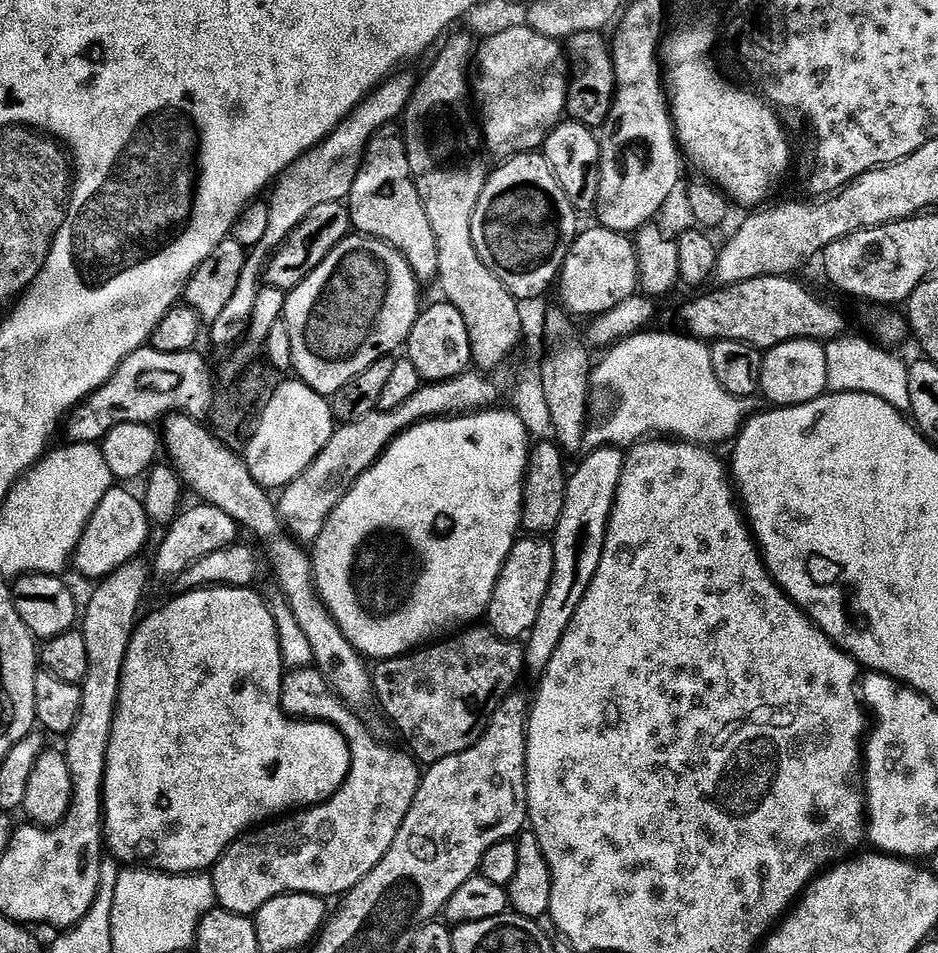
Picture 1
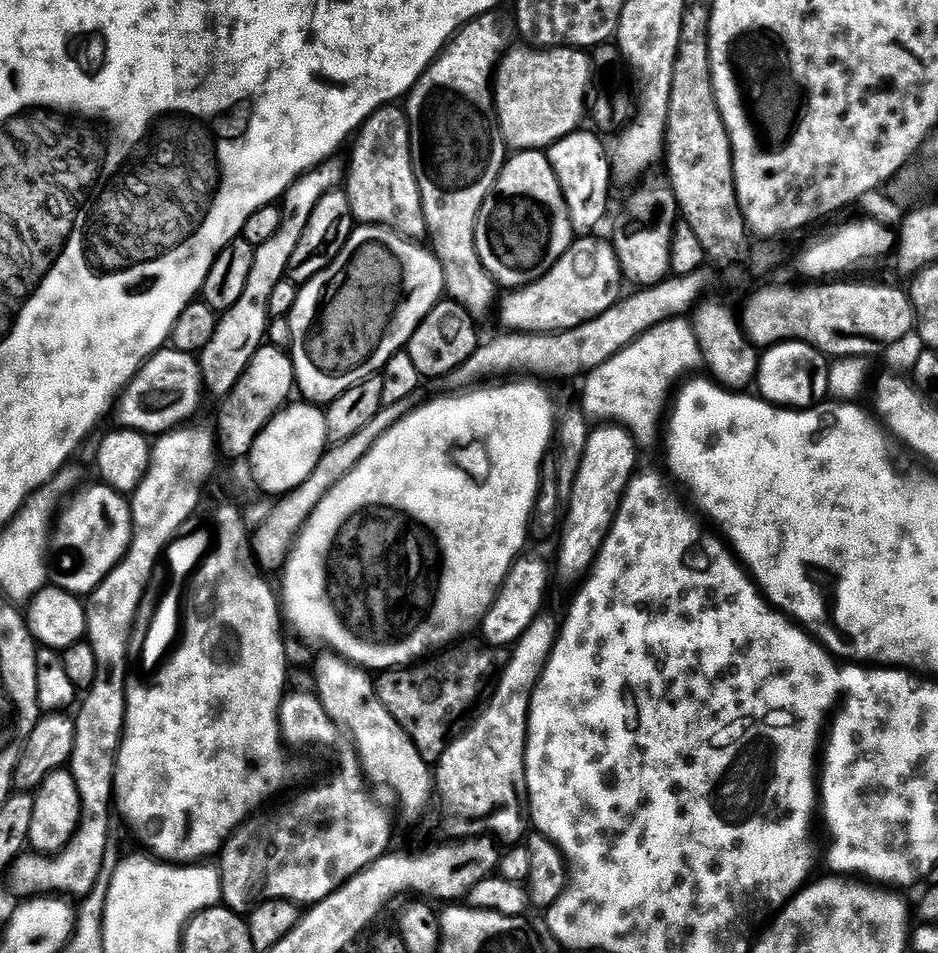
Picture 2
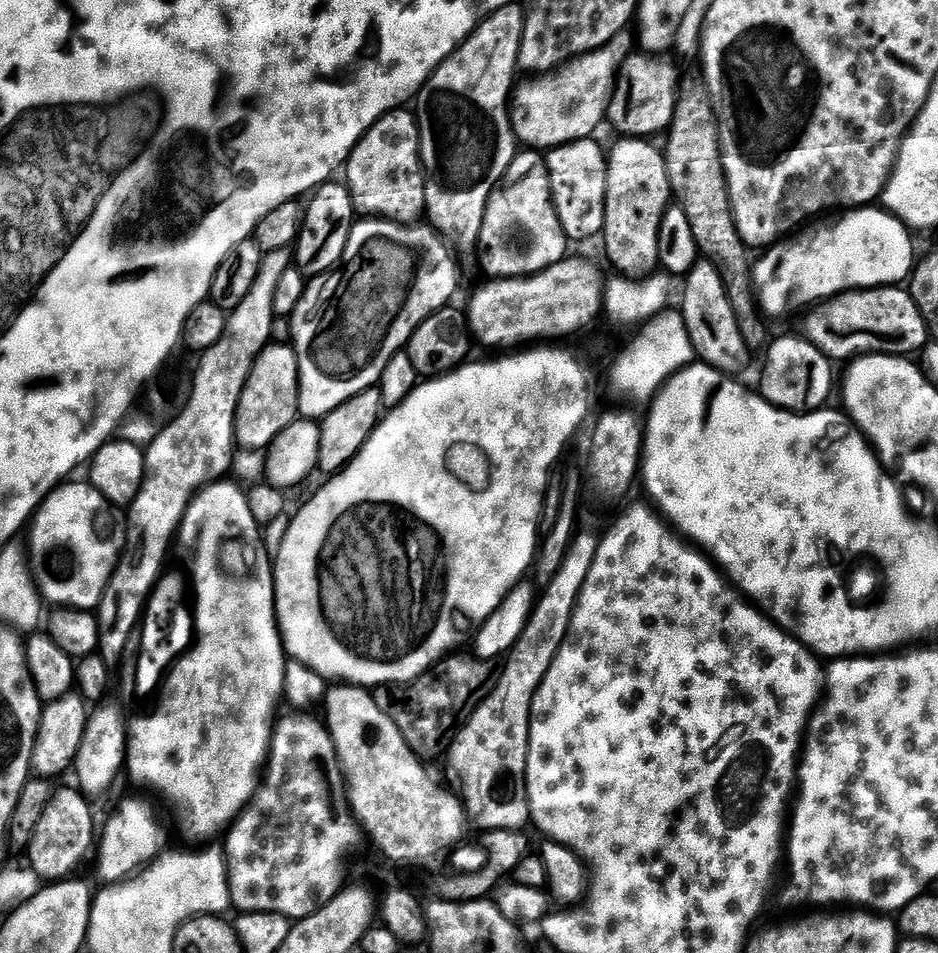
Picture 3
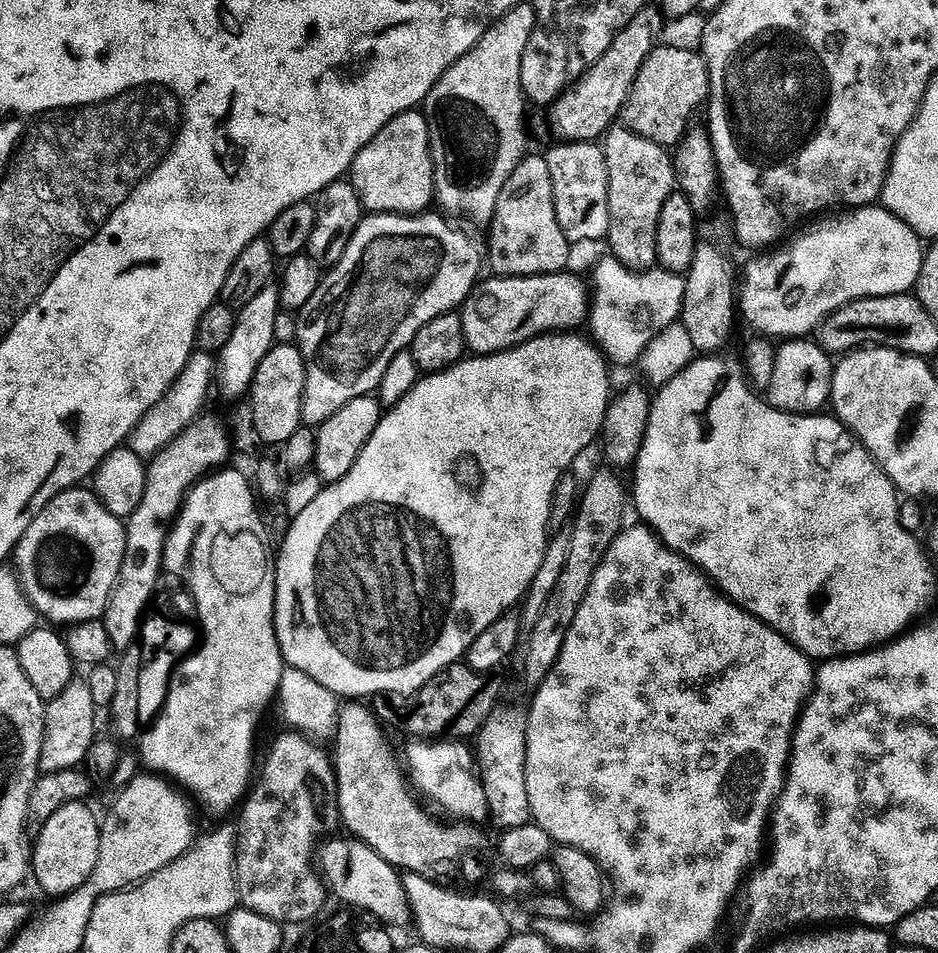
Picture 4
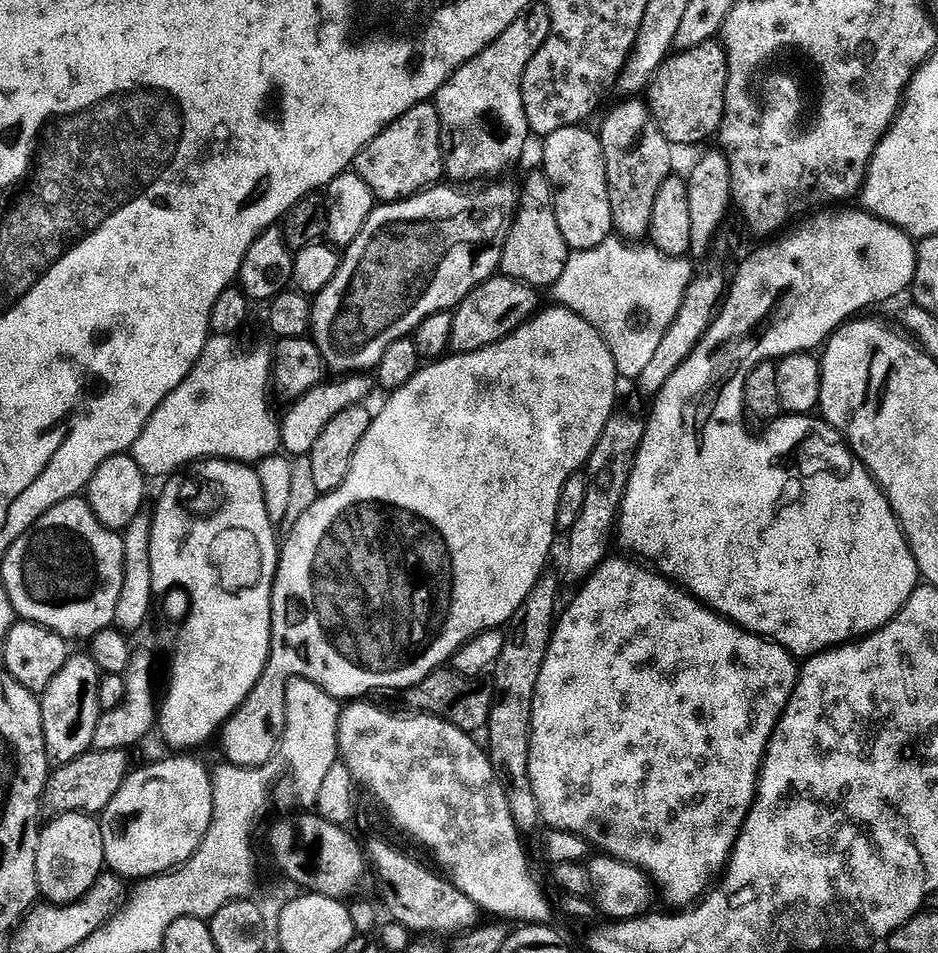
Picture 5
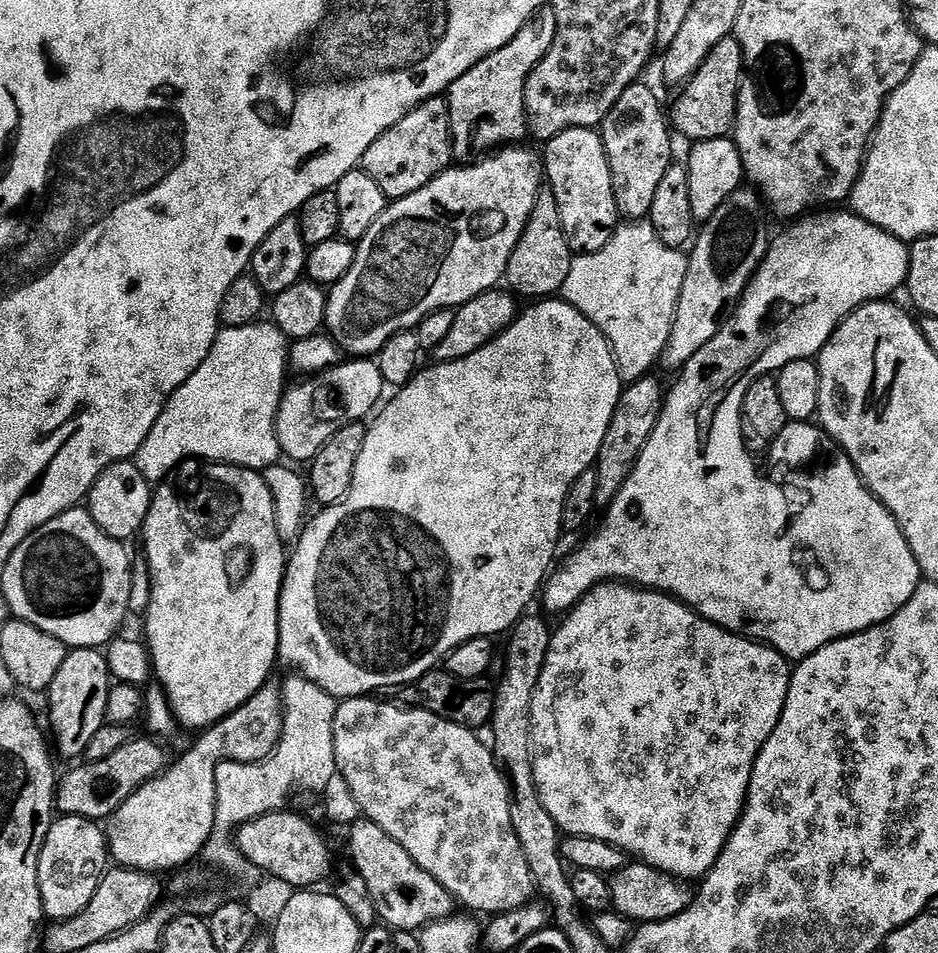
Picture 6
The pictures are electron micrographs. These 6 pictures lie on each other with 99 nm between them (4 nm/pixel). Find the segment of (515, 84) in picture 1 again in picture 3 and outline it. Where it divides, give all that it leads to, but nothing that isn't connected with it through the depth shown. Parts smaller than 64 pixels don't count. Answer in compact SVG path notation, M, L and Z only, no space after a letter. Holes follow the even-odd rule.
M621 34L604 47L598 48L594 52L588 52L584 56L577 56L575 60L559 65L555 70L526 78L530 80L521 79L515 85L510 101L512 129L516 132L517 141L532 150L551 150L575 140L587 140L595 137L597 135L596 127L600 123L603 125L608 115L608 104L612 100L620 66L633 48L633 37L631 40L628 34Z

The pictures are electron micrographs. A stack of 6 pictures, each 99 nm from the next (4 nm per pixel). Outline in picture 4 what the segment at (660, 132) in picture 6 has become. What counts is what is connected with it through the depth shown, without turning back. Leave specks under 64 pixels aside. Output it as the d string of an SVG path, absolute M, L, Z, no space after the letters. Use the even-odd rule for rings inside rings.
M613 126L604 133L602 137L602 147L604 149L604 157L606 158L606 170L608 171L608 209L610 210L610 230L606 237L606 244L612 247L611 255L619 260L621 264L633 270L652 270L657 267L656 259L656 234L658 232L658 218L660 210L664 205L666 198L673 193L677 187L677 174L673 165L673 157L662 147L654 142L650 142L646 138L642 138L638 134L634 134L629 128L623 126Z

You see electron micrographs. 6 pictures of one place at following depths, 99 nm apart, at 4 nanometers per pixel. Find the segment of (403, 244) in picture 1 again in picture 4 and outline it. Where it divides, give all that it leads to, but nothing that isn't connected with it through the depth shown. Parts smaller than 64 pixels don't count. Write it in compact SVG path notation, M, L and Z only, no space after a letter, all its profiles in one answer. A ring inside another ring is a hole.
M423 111L398 114L354 158L350 182L360 203L372 214L411 217L420 212L436 195L434 162L430 150L430 130Z

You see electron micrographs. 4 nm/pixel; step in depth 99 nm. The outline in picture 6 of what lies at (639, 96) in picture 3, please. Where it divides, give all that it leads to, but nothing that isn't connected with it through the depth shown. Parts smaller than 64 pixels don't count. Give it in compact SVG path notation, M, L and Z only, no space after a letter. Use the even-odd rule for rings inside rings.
M735 35L727 36L706 58L706 62L679 89L680 97L670 108L670 124L688 142L725 139L736 126L736 103L740 97L740 80L744 77L744 51Z

